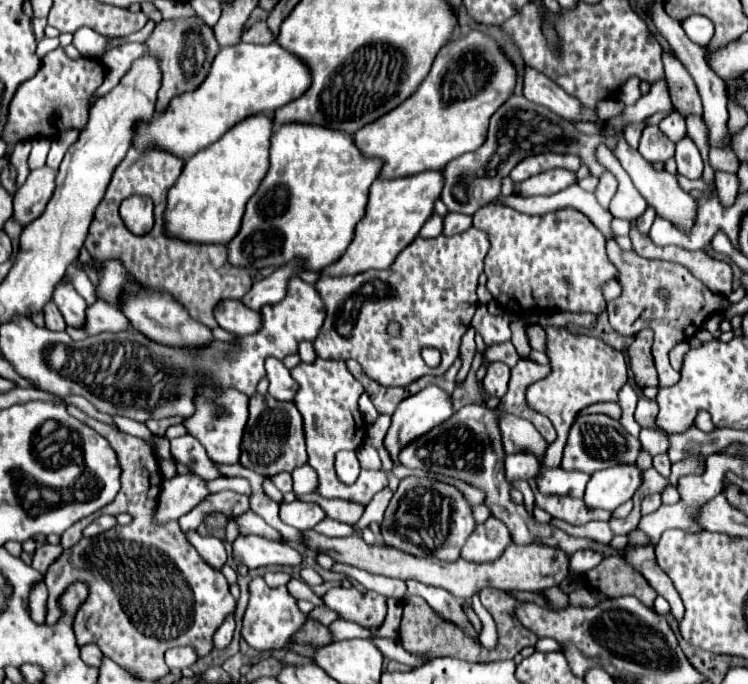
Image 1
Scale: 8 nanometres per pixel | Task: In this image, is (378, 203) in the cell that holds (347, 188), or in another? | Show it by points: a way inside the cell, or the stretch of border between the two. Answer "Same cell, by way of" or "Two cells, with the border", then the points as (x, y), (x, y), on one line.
Two cells, with the border (327, 267), (341, 259), (350, 243), (354, 240), (356, 227), (367, 213), (370, 187), (379, 178)

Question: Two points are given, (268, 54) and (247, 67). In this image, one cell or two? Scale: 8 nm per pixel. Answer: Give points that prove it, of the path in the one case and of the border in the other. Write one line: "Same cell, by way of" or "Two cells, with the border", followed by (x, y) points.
Same cell, by way of (257, 57)

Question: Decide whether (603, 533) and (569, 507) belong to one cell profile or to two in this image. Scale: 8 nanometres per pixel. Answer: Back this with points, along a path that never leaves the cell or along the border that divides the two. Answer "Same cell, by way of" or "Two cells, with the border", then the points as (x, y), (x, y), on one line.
Two cells, with the border (553, 518), (571, 523), (572, 525), (585, 525), (586, 523), (597, 520), (611, 521)

